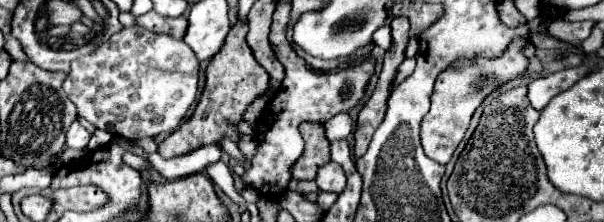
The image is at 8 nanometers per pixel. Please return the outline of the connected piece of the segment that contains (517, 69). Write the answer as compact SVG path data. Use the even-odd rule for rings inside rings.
M514 38L514 42L508 44L508 50L500 58L474 58L474 60L460 60L448 70L440 72L434 84L434 96L432 96L432 108L422 120L422 146L428 158L432 158L438 164L448 164L454 150L458 148L460 140L464 138L464 132L468 130L470 118L474 110L484 102L488 94L498 90L502 84L524 76L528 70L530 60L524 56L524 46L532 44L532 38Z

